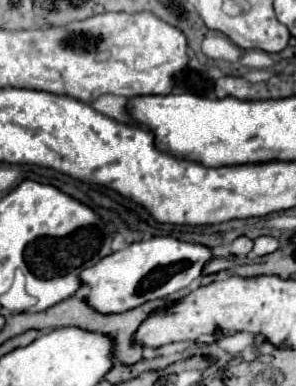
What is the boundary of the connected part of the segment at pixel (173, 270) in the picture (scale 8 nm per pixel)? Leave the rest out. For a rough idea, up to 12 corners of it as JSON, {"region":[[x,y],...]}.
{"region":[[169,235],[81,271],[87,303],[123,313],[191,285],[215,255]]}

